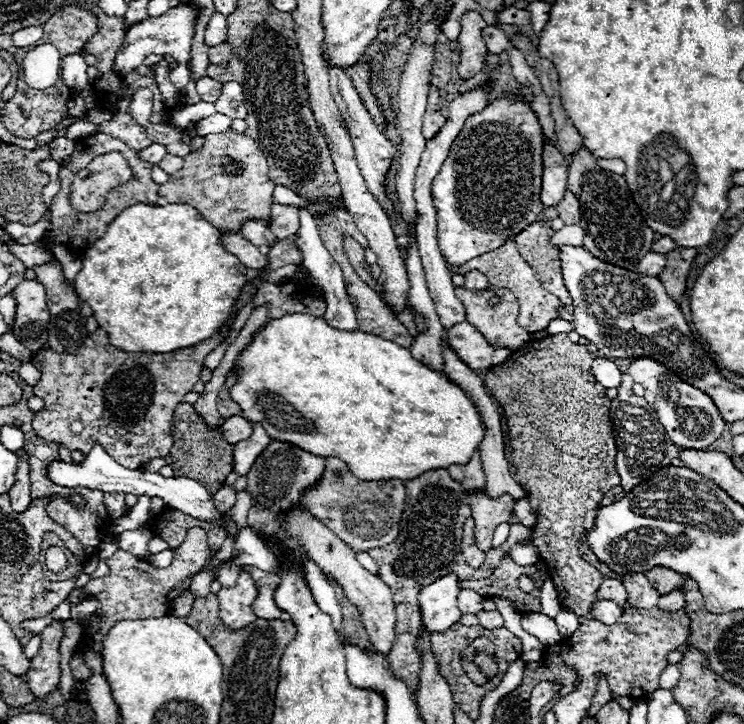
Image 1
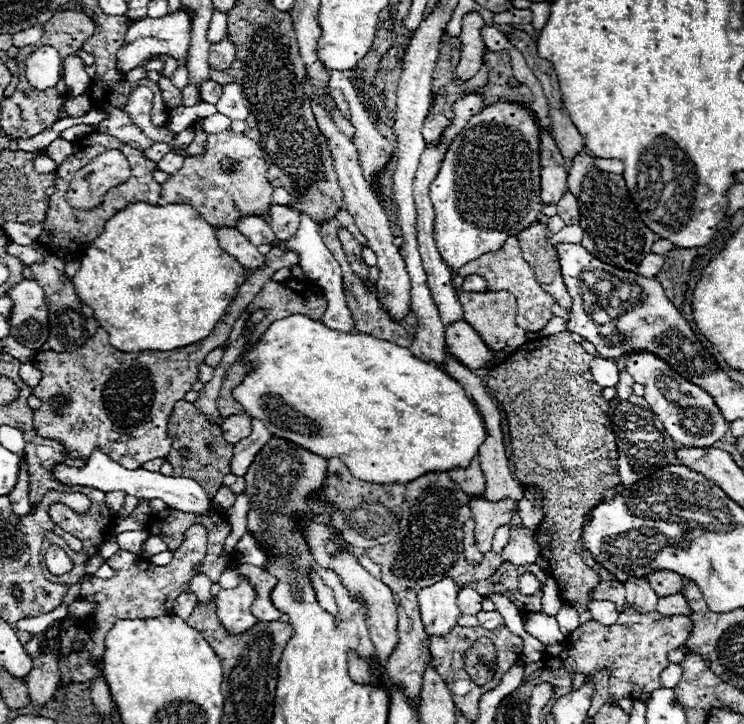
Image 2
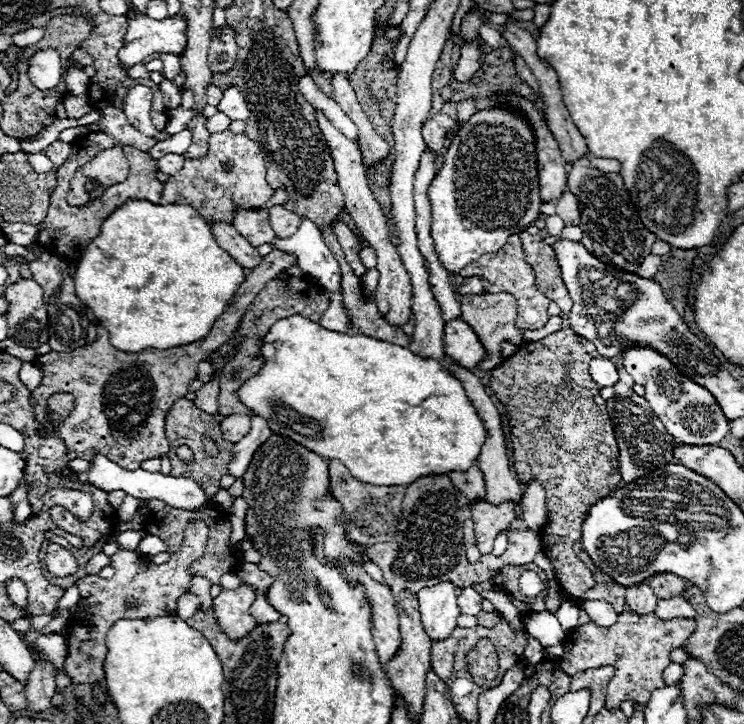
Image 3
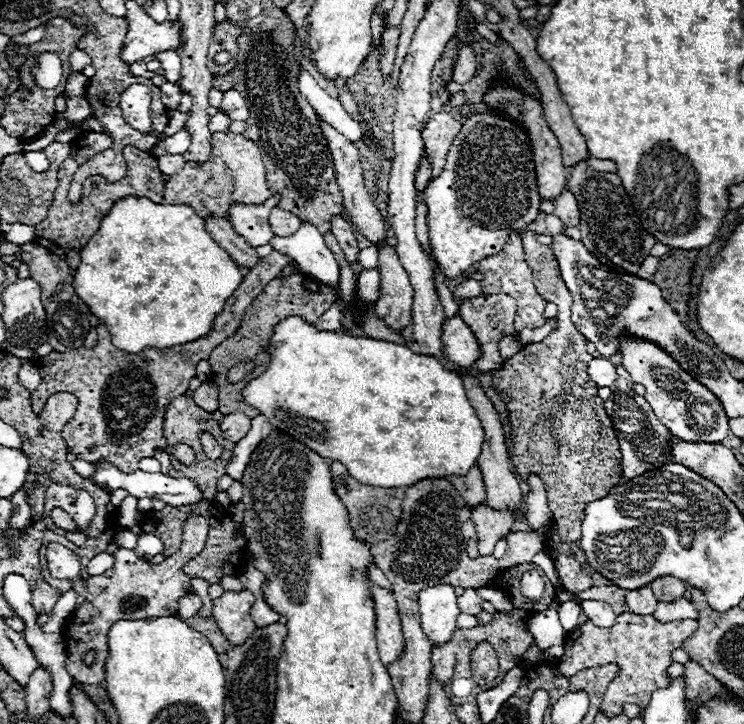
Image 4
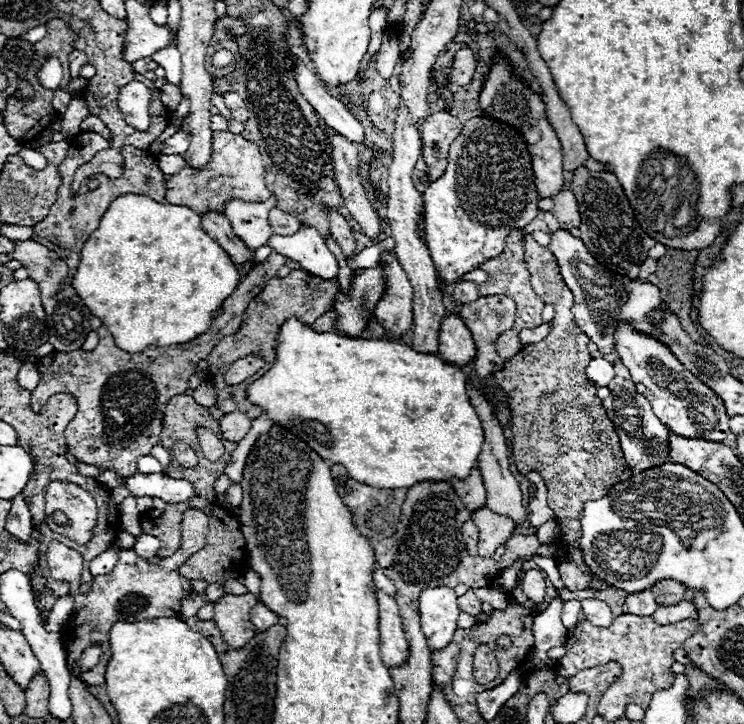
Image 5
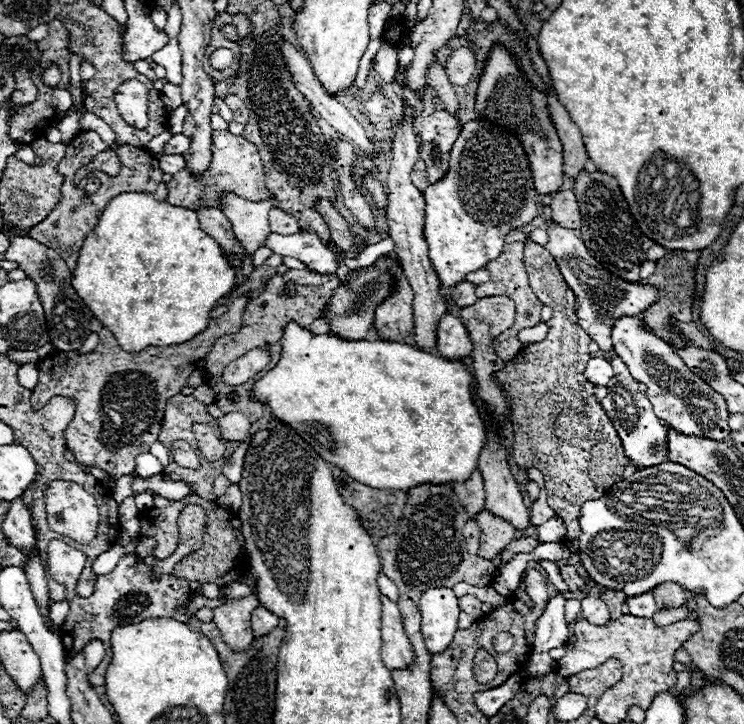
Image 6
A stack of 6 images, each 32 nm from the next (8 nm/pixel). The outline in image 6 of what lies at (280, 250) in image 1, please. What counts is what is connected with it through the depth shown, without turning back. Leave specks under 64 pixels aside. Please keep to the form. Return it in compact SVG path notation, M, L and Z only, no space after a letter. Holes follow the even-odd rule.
M272 254L262 266L254 268L244 284L240 284L238 290L224 302L228 310L218 318L212 318L204 332L184 344L162 348L152 346L142 352L130 354L116 344L110 330L102 328L98 332L100 344L94 352L54 352L38 360L36 366L40 372L40 380L38 386L32 390L32 408L40 410L52 396L58 394L74 398L76 414L68 424L64 436L68 442L68 450L76 456L76 462L102 468L116 476L132 474L136 470L136 456L150 452L150 446L158 442L166 400L188 386L186 382L188 376L196 370L196 362L206 358L220 336L234 334L242 328L242 314L246 302L250 300L246 294L266 284L266 280L270 280L278 272L280 264L284 264L282 256Z

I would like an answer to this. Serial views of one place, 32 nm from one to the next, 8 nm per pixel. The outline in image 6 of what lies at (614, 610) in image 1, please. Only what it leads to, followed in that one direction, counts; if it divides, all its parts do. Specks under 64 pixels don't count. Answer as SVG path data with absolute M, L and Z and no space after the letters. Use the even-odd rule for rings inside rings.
M584 598L582 600L582 618L586 618L588 622L592 622L596 626L604 626L612 620L608 606L600 598Z

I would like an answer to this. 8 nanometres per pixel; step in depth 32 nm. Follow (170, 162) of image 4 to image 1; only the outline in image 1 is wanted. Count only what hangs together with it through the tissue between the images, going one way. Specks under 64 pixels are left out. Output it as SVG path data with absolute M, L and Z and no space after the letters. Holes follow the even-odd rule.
M166 154L166 156L160 160L160 168L162 168L168 176L174 176L176 172L180 172L182 166L184 166L184 158L174 156L174 154Z

